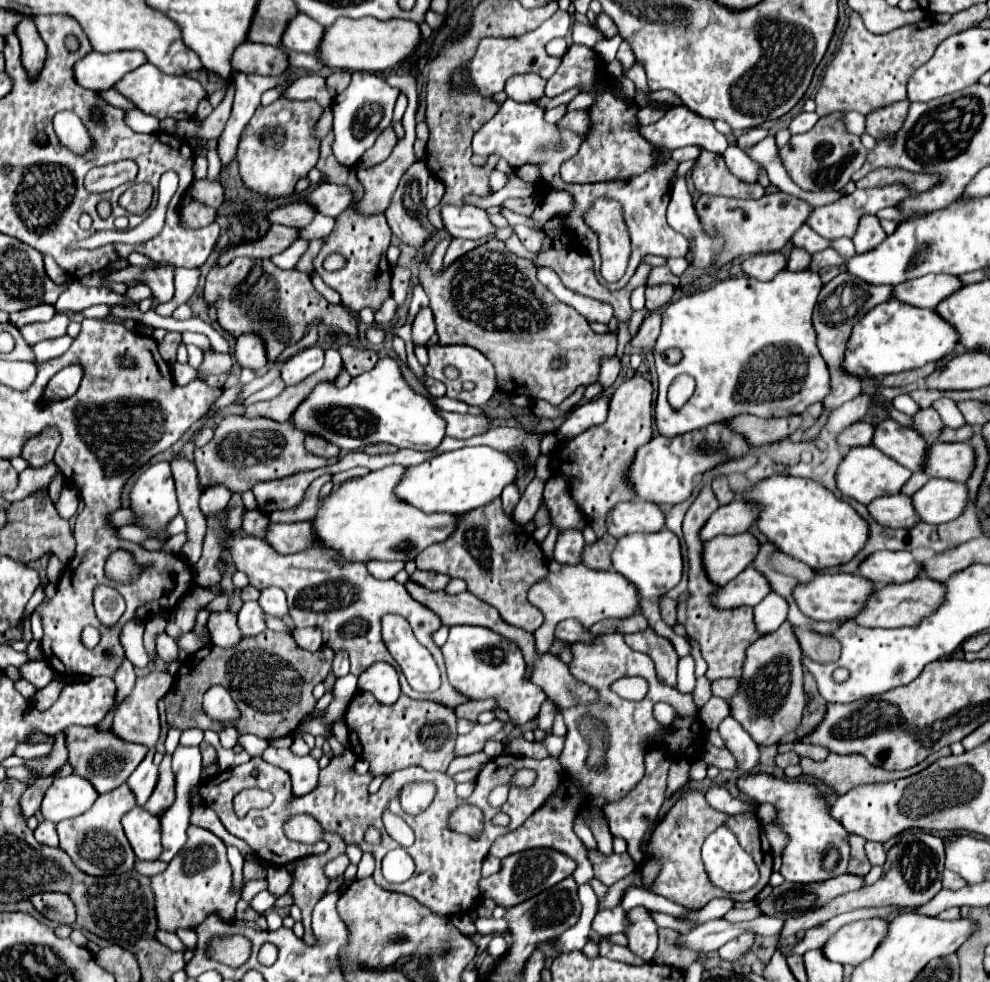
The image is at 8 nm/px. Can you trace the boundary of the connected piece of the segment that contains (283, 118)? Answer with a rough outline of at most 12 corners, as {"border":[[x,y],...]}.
{"border":[[311,99],[259,105],[239,141],[243,183],[293,195],[319,159]]}

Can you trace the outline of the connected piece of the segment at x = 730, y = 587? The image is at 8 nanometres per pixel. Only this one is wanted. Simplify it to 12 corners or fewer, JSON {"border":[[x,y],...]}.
{"border":[[749,565],[711,595],[715,609],[755,607],[771,589]]}

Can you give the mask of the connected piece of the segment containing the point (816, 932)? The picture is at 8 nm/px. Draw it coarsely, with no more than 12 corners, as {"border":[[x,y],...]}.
{"border":[[897,907],[857,909],[837,915],[817,927],[785,955],[821,949],[841,927],[857,919],[885,917]]}

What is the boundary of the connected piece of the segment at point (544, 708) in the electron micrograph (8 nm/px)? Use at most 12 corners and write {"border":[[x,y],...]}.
{"border":[[545,699],[537,723],[547,735],[553,731],[555,703]]}

